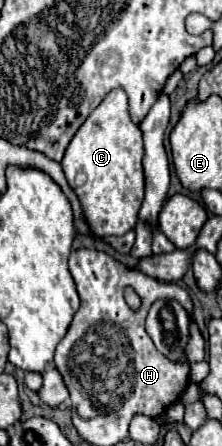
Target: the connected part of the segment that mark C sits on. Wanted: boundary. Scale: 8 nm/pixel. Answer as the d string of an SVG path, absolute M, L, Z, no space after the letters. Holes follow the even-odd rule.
M113 89L79 127L79 131L75 133L65 151L65 157L61 159L67 183L81 201L83 219L87 221L95 237L101 239L111 235L117 237L125 235L135 227L145 189L141 159L143 159L141 129L129 117L125 91ZM77 173L87 175L85 185L75 185Z

